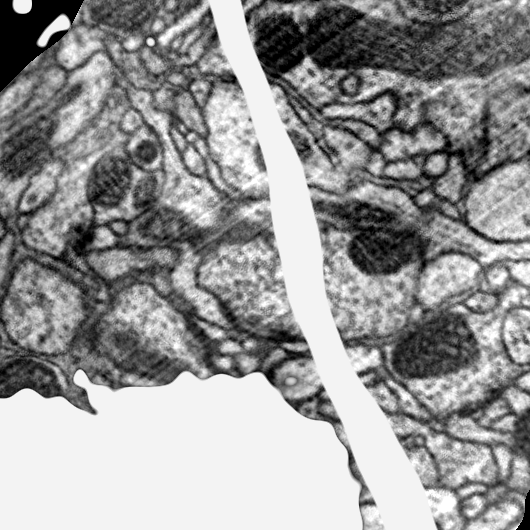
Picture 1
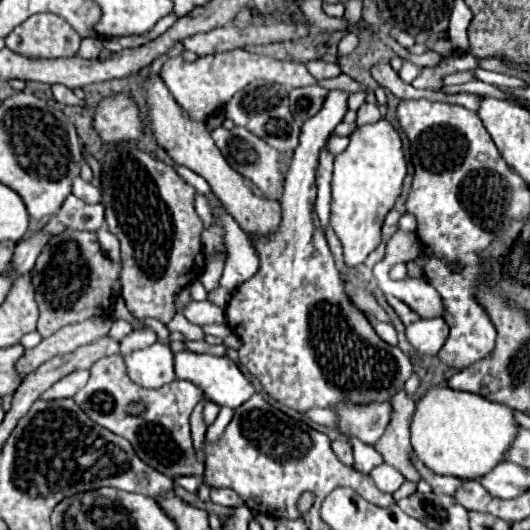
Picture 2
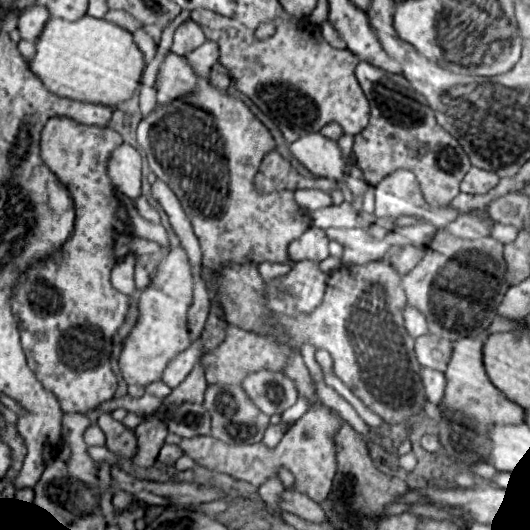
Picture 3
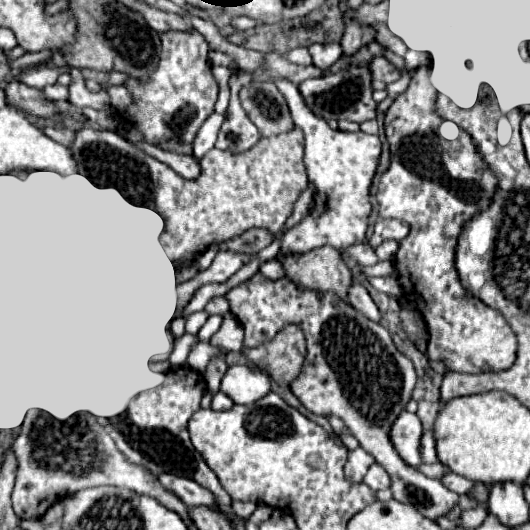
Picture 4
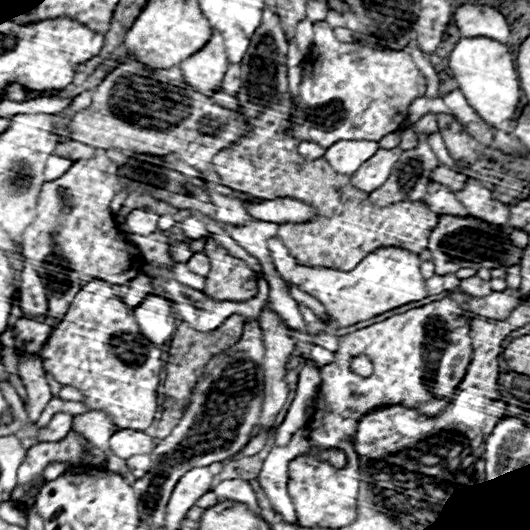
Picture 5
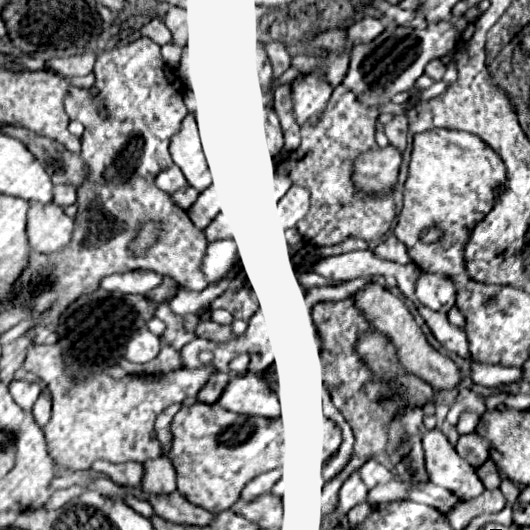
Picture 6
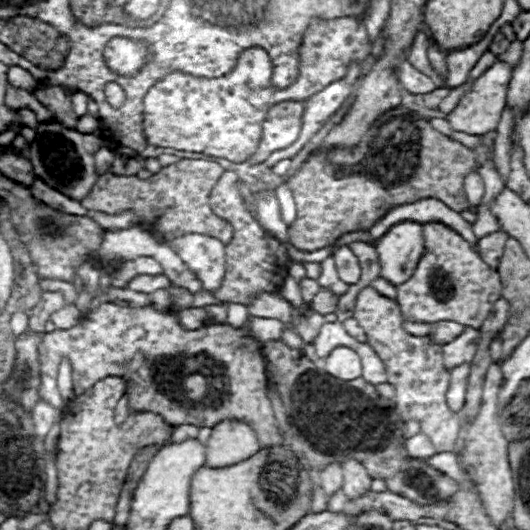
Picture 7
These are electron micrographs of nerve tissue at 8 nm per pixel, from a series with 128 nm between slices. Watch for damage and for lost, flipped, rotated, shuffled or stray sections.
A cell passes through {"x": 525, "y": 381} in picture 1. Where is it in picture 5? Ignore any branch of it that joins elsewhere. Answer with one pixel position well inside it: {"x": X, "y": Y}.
{"x": 33, "y": 378}

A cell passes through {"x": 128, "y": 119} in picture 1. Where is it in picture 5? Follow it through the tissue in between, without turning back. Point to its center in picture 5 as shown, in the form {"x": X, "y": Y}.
{"x": 478, "y": 202}

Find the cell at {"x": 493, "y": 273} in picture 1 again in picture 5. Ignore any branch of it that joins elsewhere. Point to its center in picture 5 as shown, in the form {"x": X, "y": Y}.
{"x": 128, "y": 444}

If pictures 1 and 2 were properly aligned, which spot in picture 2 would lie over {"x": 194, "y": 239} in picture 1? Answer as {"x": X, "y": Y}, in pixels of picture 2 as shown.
{"x": 262, "y": 202}

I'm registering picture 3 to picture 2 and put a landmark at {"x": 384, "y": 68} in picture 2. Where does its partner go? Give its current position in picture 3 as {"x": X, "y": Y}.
{"x": 112, "y": 437}

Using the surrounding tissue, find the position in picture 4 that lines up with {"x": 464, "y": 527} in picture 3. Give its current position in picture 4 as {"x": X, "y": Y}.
{"x": 22, "y": 43}

